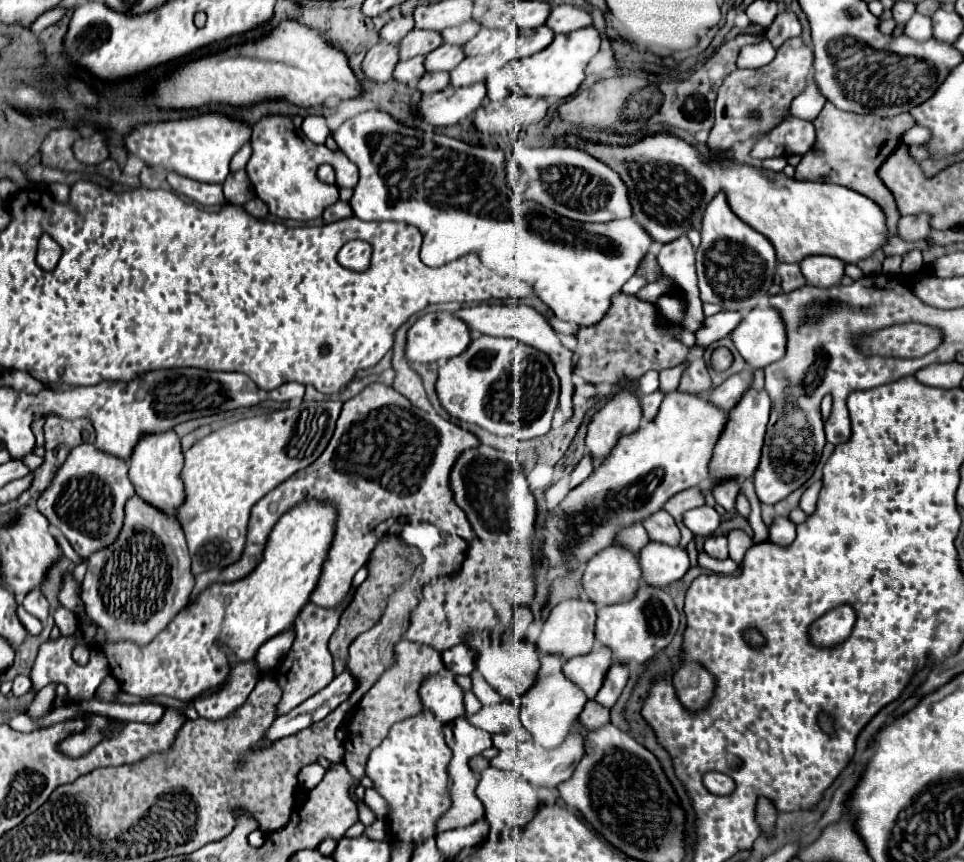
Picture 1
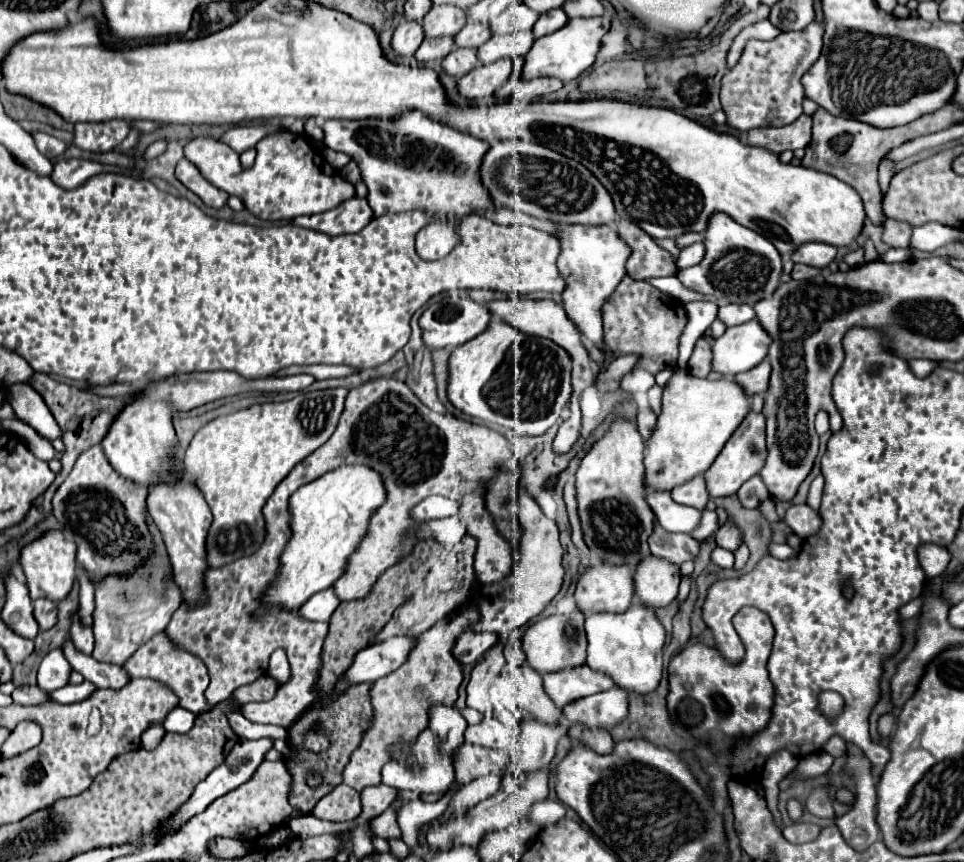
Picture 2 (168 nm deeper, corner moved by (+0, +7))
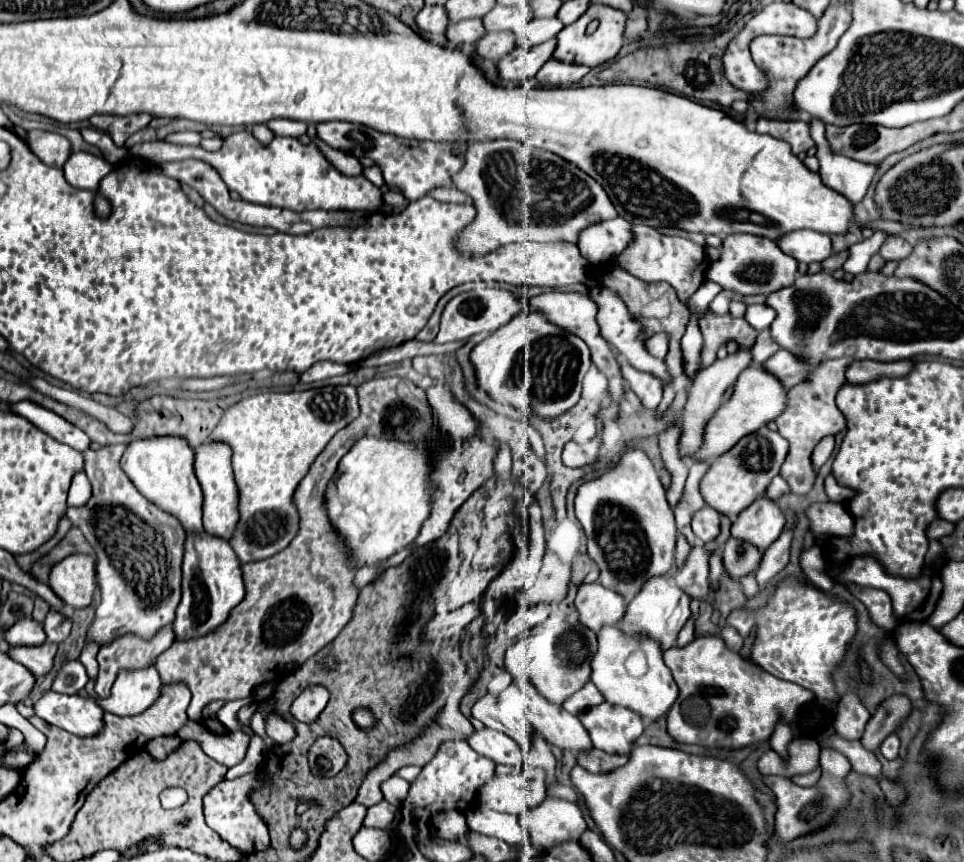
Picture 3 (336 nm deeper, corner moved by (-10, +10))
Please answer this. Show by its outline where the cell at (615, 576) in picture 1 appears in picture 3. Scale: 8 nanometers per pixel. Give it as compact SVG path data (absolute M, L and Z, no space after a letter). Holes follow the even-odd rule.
M598 581L594 583L582 583L578 587L578 595L574 601L580 621L590 627L592 631L600 631L604 625L616 625L624 617L624 611L628 607L628 601L606 587L602 587Z

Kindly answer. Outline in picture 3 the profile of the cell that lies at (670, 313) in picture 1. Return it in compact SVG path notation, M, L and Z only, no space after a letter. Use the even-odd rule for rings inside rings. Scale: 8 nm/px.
M732 233L722 243L722 255L706 269L706 279L738 295L770 295L794 283L798 261L786 255L776 241L750 233Z

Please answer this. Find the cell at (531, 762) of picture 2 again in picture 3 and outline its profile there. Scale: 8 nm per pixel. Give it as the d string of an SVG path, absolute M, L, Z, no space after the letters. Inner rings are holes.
M522 767L514 773L496 773L479 794L475 807L522 815L546 797L546 771L540 767Z

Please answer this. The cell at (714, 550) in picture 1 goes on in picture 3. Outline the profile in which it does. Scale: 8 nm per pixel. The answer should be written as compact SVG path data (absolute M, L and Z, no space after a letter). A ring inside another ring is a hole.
M760 497L746 507L732 523L732 537L752 543L764 551L782 533L786 519L774 501Z

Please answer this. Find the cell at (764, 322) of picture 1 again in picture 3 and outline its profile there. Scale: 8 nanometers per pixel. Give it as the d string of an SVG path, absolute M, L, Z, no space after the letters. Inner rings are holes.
M738 347L736 353L730 353L726 355L724 359L716 359L710 367L702 369L698 375L696 375L696 383L694 387L690 389L690 395L688 395L688 403L686 403L686 409L682 413L682 419L684 419L684 431L682 431L682 437L680 437L680 453L686 455L686 453L692 453L696 451L696 447L700 447L700 435L704 433L704 423L710 419L712 411L716 411L716 407L720 405L722 401L722 395L728 387L734 385L736 377L752 365L752 349L746 349L746 347Z

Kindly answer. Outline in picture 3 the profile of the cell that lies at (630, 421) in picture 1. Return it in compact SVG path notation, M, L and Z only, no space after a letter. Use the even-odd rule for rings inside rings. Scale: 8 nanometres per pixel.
M628 447L618 463L600 473L598 477L584 481L576 493L576 517L584 527L588 537L588 555L600 567L598 581L604 587L624 595L628 601L640 591L646 579L654 575L666 575L674 563L674 547L676 547L676 523L670 503L666 501L666 491L660 483L658 471L652 465L646 451L638 447Z

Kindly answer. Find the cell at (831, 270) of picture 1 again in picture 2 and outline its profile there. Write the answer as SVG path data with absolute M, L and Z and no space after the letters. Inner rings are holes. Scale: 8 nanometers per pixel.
M806 242L792 252L792 262L826 268L836 258L836 248L822 242Z

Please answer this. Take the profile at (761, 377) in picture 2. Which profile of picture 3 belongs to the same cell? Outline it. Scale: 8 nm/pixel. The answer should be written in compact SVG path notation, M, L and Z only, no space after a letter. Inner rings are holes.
M782 349L778 353L774 353L762 367L768 373L772 371L772 375L780 383L784 383L786 389L790 389L790 387L798 385L800 381L804 381L806 375L808 375L808 371L810 371L810 367L806 363L800 363L792 353L782 351Z

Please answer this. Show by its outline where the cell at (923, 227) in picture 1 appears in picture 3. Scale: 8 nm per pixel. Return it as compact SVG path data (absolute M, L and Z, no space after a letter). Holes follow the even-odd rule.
M888 235L886 237L886 241L882 243L882 247L880 247L880 255L886 259L886 261L890 261L890 259L904 259L904 257L908 257L910 253L912 253L912 245L906 241L906 239L902 239L902 237L898 237L898 235Z

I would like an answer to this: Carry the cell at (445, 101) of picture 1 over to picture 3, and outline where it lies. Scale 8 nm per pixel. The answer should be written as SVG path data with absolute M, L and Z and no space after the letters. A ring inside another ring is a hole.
M550 39L542 45L522 49L516 47L508 55L504 55L498 61L498 77L502 81L524 81L532 79L536 71L552 57L552 51L556 47L556 39Z

